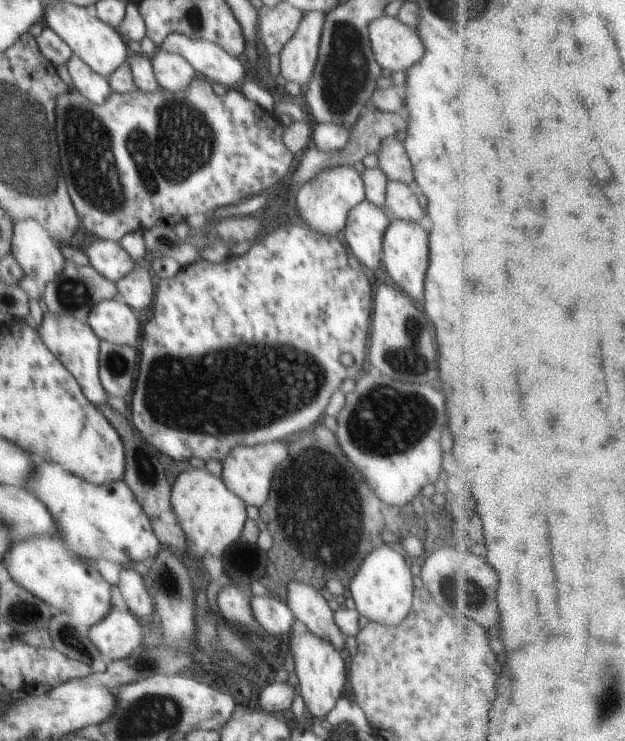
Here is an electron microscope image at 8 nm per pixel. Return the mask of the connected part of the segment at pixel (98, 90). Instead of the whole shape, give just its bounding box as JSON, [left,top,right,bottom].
[67,54,111,106]

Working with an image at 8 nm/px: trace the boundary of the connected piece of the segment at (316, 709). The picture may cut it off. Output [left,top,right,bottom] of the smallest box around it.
[288,627,348,721]

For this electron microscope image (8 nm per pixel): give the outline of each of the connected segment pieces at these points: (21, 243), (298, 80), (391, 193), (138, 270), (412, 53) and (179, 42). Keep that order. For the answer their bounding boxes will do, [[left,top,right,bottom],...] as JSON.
[[10,220,65,286],[279,11,325,90],[386,182,424,222],[116,262,154,312],[368,15,424,71],[160,32,246,88]]

